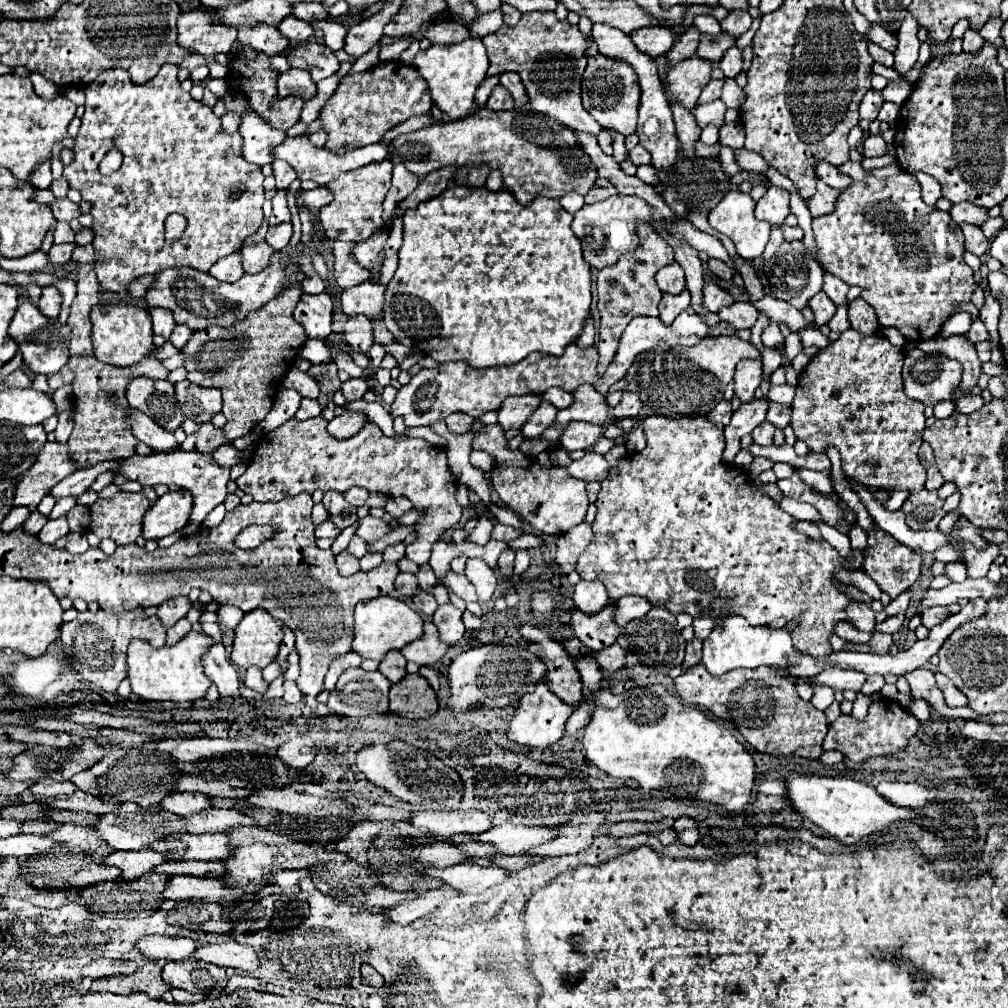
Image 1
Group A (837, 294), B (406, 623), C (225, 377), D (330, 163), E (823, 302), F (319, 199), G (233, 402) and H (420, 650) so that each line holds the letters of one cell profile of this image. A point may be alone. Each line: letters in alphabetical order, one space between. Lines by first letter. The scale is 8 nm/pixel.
A
B
C G
D
E
F
H

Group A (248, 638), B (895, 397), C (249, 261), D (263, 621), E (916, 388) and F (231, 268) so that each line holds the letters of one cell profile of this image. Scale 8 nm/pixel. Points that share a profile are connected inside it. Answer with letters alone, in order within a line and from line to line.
A D
B
C
E
F

